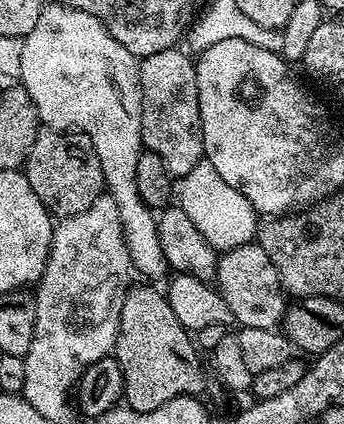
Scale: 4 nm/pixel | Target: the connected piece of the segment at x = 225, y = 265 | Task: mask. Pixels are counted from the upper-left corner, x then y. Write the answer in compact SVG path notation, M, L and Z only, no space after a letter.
M258 242L245 243L231 251L221 252L216 268L217 279L216 290L224 297L228 309L232 309L232 317L238 327L275 329L283 322L288 296L282 289L276 267Z

